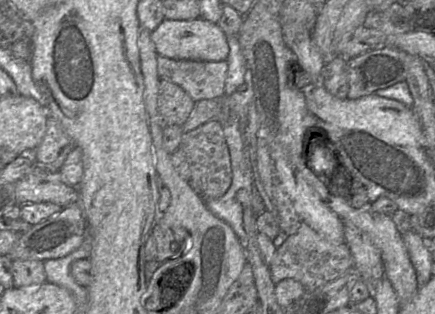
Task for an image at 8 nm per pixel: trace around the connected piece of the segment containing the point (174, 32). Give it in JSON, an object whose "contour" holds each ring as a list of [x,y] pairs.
{"contour":[[[196,18],[190,20],[164,19],[151,32],[158,55],[174,60],[216,62],[227,60],[229,47],[227,36],[217,24]]]}

